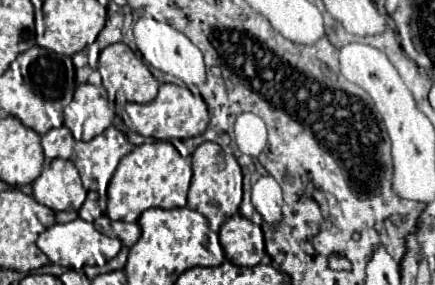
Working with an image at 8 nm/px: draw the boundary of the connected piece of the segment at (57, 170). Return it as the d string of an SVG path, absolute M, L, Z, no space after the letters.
M54 159L32 183L34 199L52 211L78 211L86 199L80 175L72 161Z

